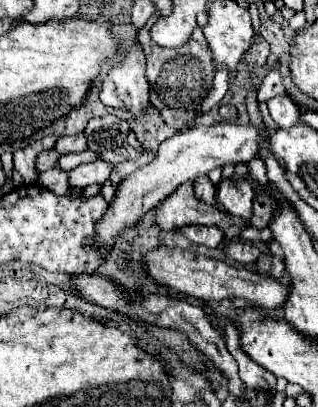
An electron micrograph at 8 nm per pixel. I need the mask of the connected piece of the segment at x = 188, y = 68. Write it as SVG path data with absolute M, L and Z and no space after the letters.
M197 25L192 37L188 39L188 43L178 47L178 49L166 49L166 47L156 45L150 37L150 27L144 27L138 33L138 41L142 43L146 59L148 59L148 69L146 71L148 71L148 81L152 85L150 103L160 111L162 119L168 125L172 125L178 131L186 129L190 119L200 115L198 109L200 109L202 97L206 95L206 91L210 89L212 79L214 79L212 57L208 53L208 49L204 47L202 29Z

